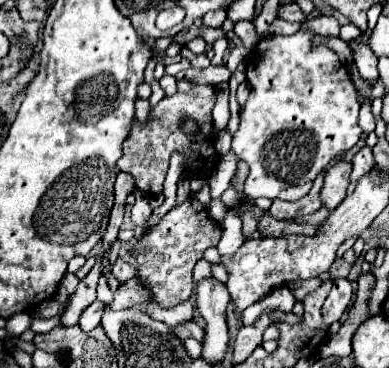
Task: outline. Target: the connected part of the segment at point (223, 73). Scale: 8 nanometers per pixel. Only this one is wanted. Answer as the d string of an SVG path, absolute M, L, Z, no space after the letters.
M209 66L205 70L183 70L175 76L177 80L189 80L189 82L195 82L195 84L211 84L211 86L217 86L221 82L229 82L229 68L227 66Z

